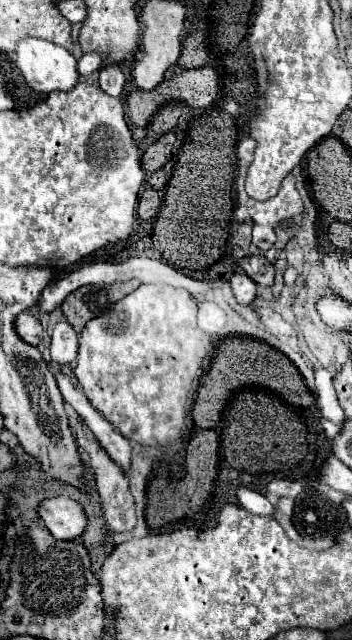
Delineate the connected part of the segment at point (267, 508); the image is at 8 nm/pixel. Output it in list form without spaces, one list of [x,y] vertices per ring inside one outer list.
[[[239,489],[239,503],[243,509],[247,509],[249,513],[255,513],[255,515],[263,515],[263,517],[271,517],[275,513],[275,507],[273,503],[257,493],[257,491],[251,491],[251,489]]]

